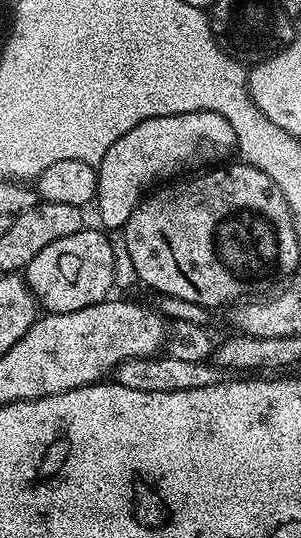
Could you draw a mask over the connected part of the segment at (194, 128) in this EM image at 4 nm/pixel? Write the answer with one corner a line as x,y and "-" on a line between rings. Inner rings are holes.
212,111
181,113
141,121
136,127
129,129
129,133
113,141
113,145
109,145
109,153
105,153
105,157
97,165
97,204
99,203
99,219
104,223
102,226
116,229
126,227
131,214
156,185
174,180
184,173
210,168
226,160
226,155
230,151
232,154
236,147
231,126
227,124
225,117

